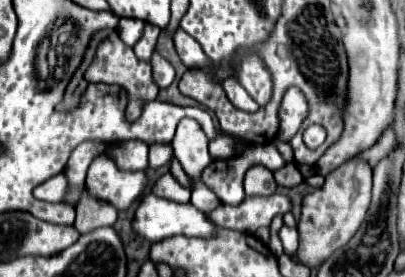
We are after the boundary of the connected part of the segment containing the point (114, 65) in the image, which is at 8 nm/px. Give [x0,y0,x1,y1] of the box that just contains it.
[85,38,157,122]

